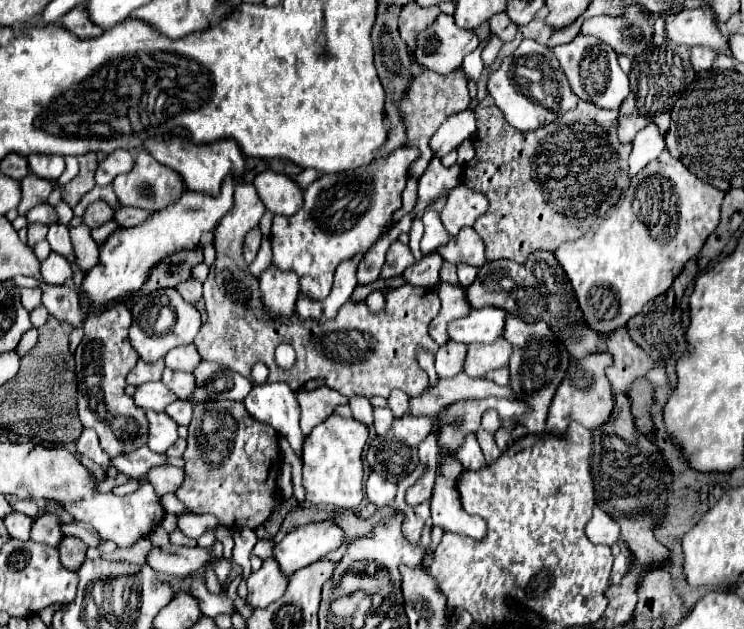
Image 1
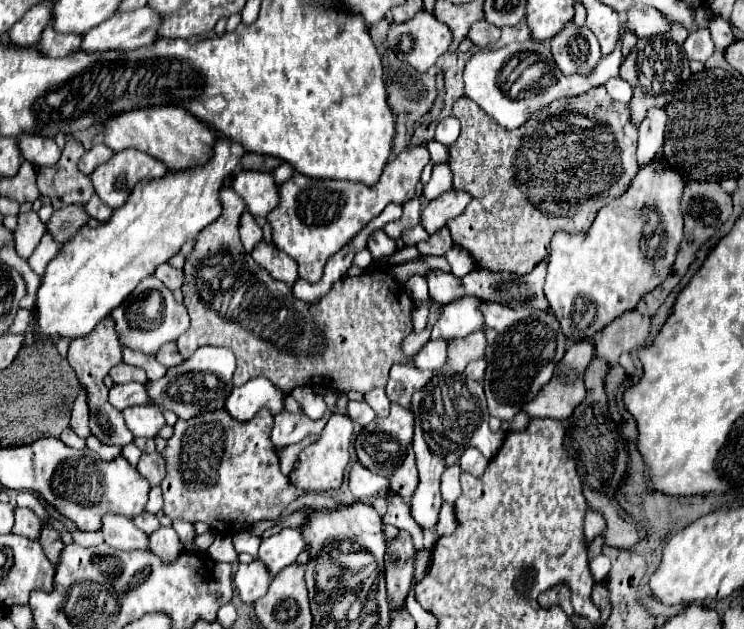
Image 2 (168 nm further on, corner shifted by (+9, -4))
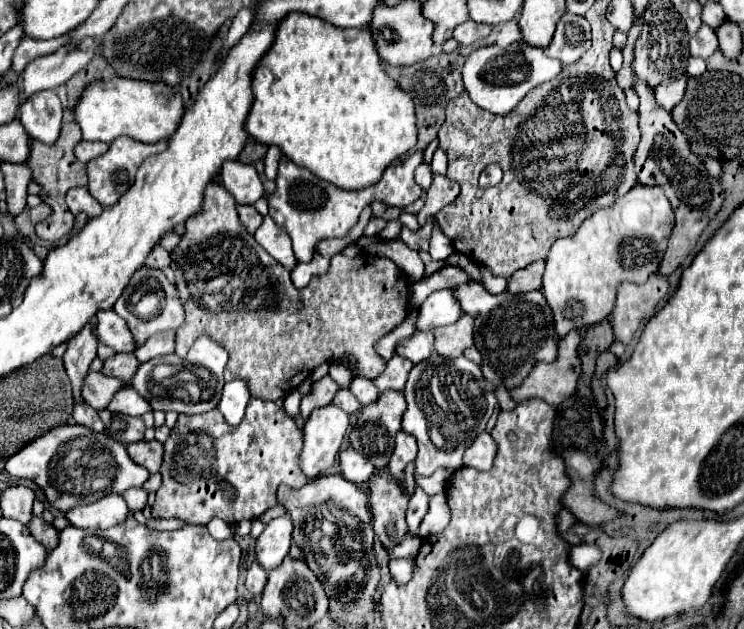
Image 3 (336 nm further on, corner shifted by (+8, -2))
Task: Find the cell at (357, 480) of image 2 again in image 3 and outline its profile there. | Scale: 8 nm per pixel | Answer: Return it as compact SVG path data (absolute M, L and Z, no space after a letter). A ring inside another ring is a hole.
M353 447L341 451L339 461L341 461L343 477L355 485L365 485L375 475L375 467Z

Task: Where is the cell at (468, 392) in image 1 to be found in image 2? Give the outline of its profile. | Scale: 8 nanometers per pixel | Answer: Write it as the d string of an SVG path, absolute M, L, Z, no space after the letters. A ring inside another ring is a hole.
M396 363L390 371L386 395L390 401L408 409L412 393L420 391L432 377L434 377L434 371L422 371L422 369L416 369L412 365Z

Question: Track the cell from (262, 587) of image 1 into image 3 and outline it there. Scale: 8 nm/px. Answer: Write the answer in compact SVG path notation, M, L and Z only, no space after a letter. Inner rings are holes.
M255 561L249 571L247 571L247 579L245 579L245 587L251 595L261 595L263 587L267 585L267 571Z

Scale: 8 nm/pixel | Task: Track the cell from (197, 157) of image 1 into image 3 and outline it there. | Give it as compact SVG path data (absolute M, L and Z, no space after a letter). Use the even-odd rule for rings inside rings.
M113 77L107 83L93 83L75 107L75 121L81 127L83 139L113 143L117 137L131 137L139 143L157 143L171 139L185 113L183 97L161 81L135 81Z

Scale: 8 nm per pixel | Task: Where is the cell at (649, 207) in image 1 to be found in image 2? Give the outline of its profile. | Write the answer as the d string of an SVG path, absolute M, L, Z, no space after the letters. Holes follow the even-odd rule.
M646 165L638 171L624 195L598 211L592 227L586 233L556 233L552 237L544 293L550 309L560 321L562 333L570 341L594 337L594 333L602 331L602 327L606 327L612 319L620 317L628 309L634 309L642 295L650 293L666 279L684 237L684 219L680 213L682 189L684 181L678 173L670 169L656 171L652 165Z

